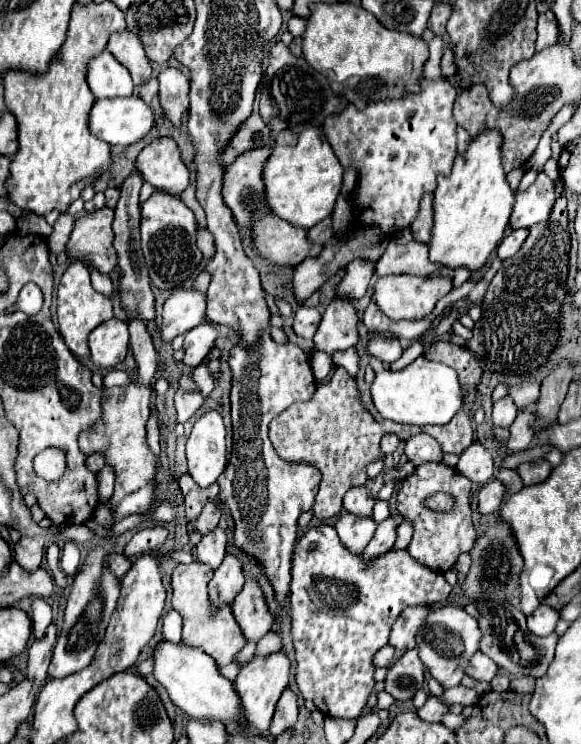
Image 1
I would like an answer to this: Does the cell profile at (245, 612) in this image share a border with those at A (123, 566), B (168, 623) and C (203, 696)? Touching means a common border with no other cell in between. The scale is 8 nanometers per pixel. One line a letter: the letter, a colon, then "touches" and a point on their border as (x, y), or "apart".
A: apart
B: apart
C: apart

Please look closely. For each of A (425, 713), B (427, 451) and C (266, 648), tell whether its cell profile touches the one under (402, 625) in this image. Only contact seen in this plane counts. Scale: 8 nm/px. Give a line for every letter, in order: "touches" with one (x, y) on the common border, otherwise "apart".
A: apart
B: apart
C: apart

